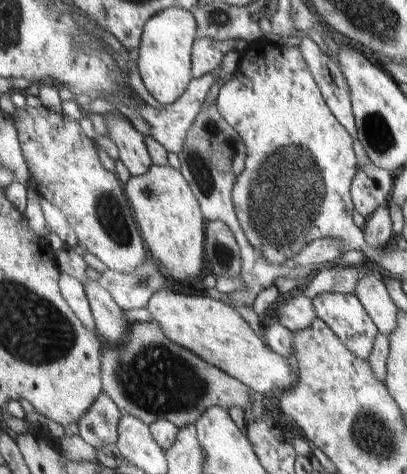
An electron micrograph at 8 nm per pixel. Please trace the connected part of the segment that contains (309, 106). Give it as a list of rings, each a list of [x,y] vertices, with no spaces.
[[[264,40],[248,43],[239,56],[239,65],[236,72],[232,75],[231,79],[222,84],[216,97],[218,112],[238,132],[246,147],[245,169],[236,178],[233,190],[233,202],[241,228],[244,228],[246,237],[250,240],[252,246],[256,248],[256,254],[262,256],[262,258],[266,258],[268,262],[285,264],[289,263],[290,258],[294,258],[294,254],[298,254],[302,248],[305,248],[316,240],[324,238],[336,238],[336,240],[340,240],[342,246],[344,246],[342,254],[350,250],[359,250],[364,254],[370,253],[372,247],[370,242],[366,240],[365,232],[362,228],[356,226],[356,222],[352,218],[356,210],[351,188],[353,187],[354,178],[356,178],[358,170],[358,158],[356,158],[356,152],[354,152],[355,139],[330,111],[324,96],[321,94],[320,86],[318,86],[318,82],[314,78],[314,74],[308,68],[308,62],[306,62],[299,44],[297,46],[288,46],[288,44],[274,44],[274,42],[264,42]]]

